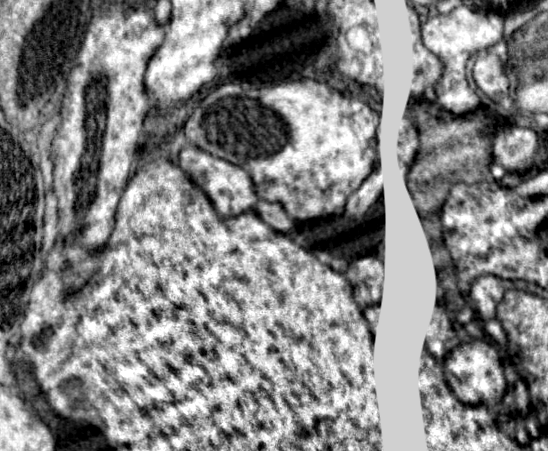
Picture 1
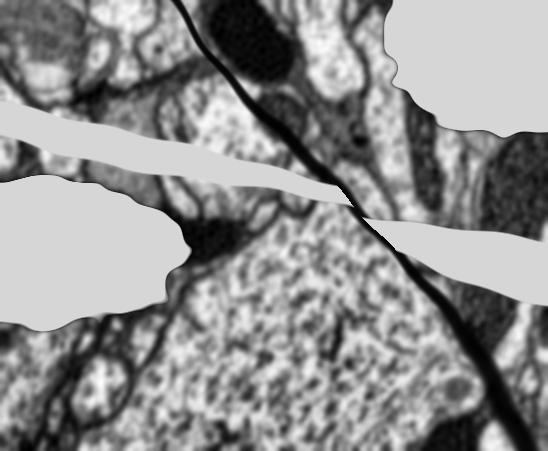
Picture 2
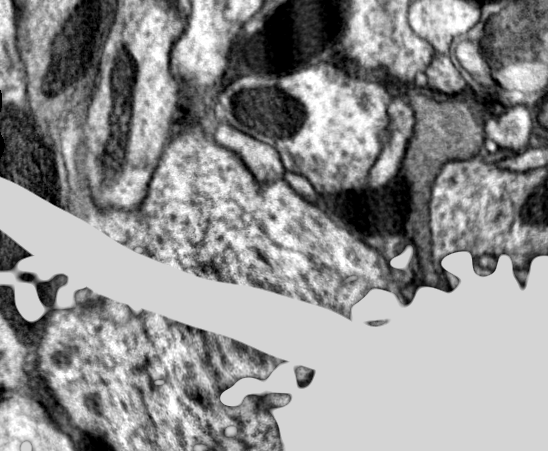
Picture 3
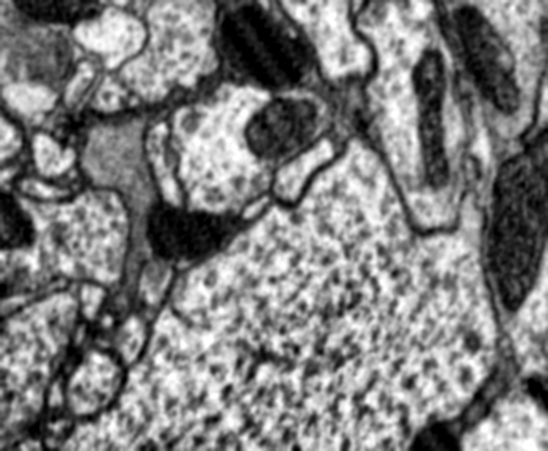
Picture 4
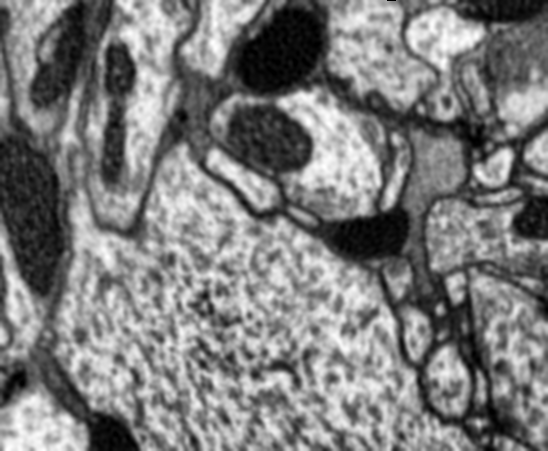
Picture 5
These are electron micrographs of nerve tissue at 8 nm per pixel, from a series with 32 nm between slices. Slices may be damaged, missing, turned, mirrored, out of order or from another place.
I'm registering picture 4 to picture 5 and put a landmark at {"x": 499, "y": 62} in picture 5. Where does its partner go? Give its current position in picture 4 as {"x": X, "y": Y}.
{"x": 59, "y": 62}

